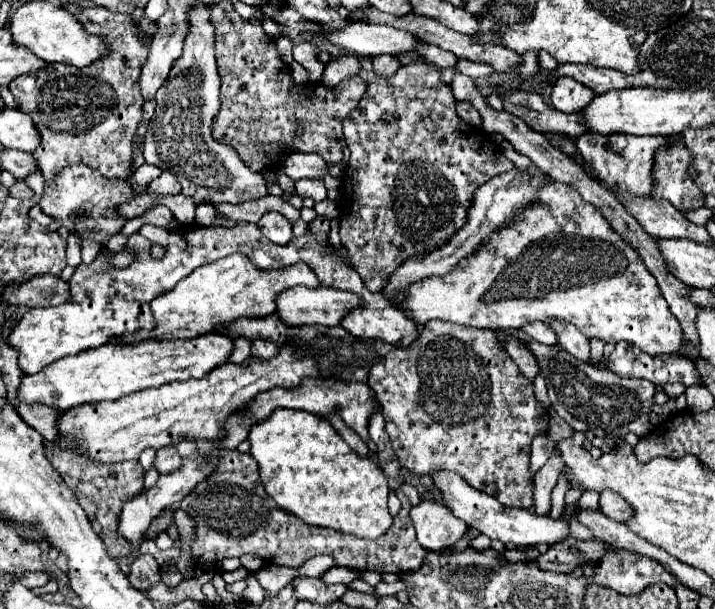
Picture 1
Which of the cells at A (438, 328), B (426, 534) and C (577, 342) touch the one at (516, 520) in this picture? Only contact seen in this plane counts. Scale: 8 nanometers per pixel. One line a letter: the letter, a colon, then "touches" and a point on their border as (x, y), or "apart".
A: touches (480, 490)
B: touches (454, 514)
C: apart

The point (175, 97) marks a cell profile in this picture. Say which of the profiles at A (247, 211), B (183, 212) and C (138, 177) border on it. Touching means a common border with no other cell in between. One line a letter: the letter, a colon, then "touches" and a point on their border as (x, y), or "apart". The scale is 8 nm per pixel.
A: touches (241, 202)
B: touches (190, 197)
C: touches (155, 166)

